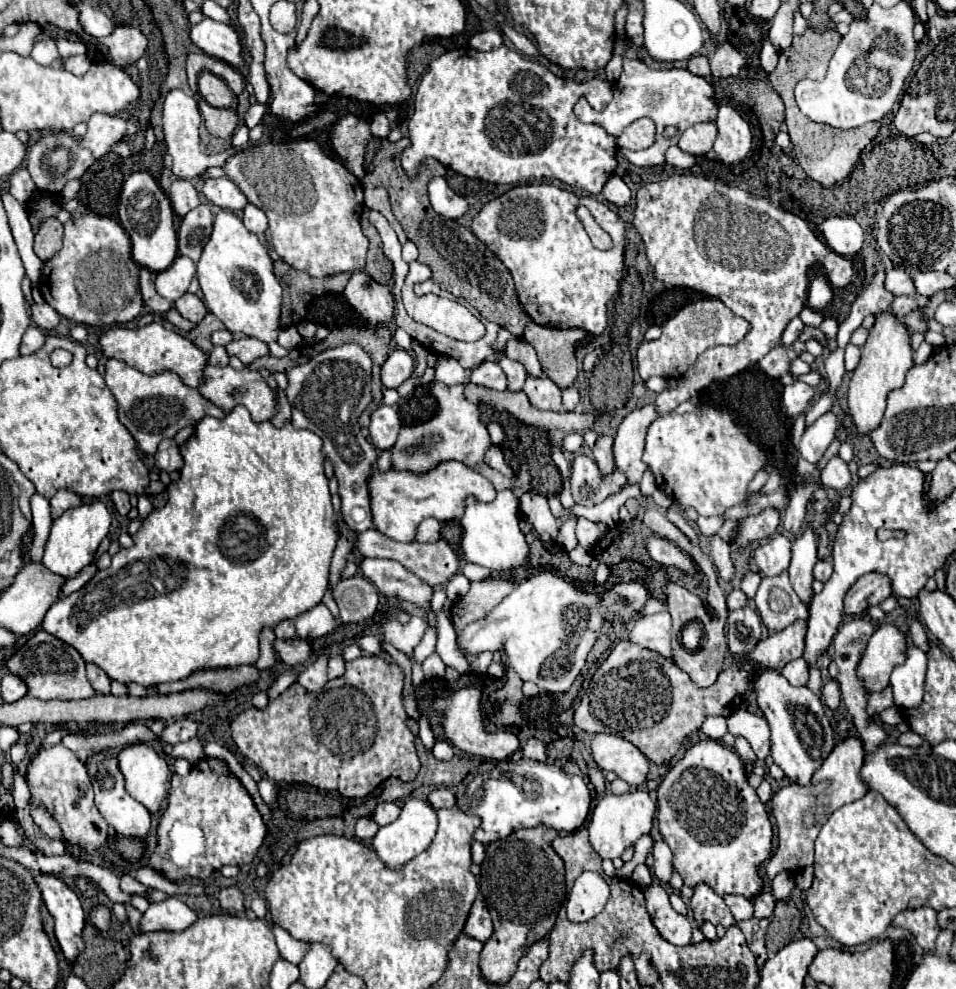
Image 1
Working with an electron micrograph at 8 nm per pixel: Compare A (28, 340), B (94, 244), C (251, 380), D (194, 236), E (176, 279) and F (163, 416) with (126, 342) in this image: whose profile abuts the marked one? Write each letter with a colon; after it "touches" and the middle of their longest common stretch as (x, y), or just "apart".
A: apart
B: touches (119, 325)
C: touches (204, 375)
D: apart
E: apart
F: touches (150, 374)

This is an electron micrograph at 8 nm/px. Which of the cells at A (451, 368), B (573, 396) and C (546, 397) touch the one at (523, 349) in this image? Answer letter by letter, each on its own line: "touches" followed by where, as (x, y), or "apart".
A: apart
B: apart
C: touches (534, 375)

